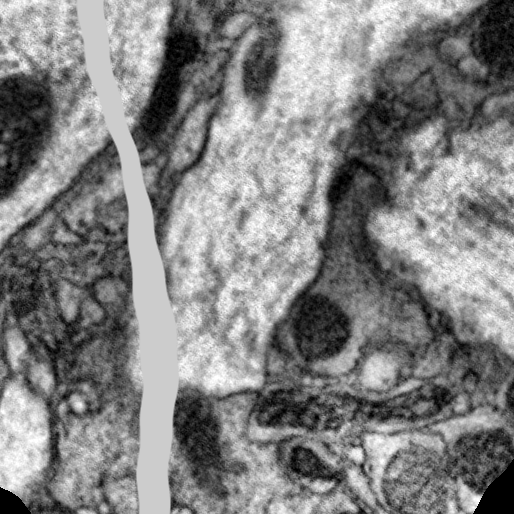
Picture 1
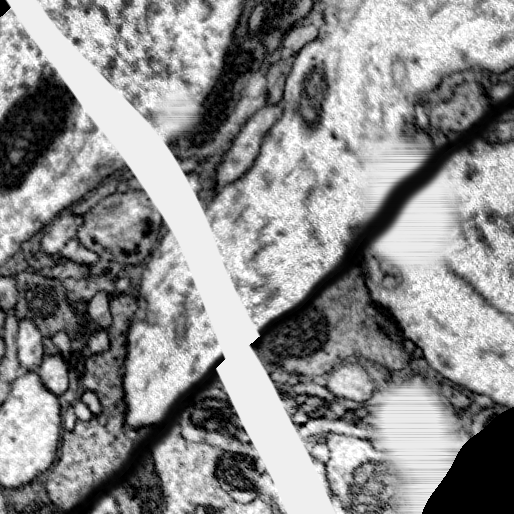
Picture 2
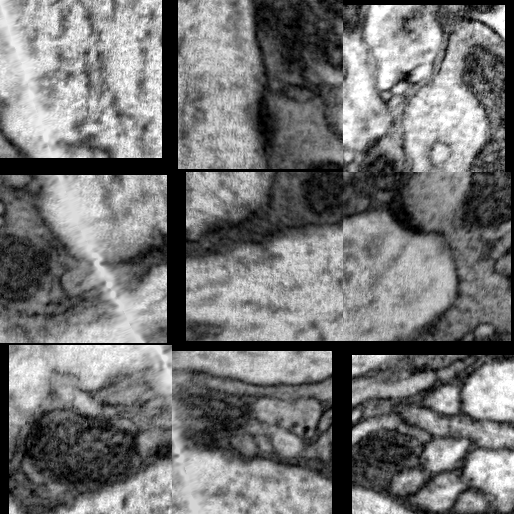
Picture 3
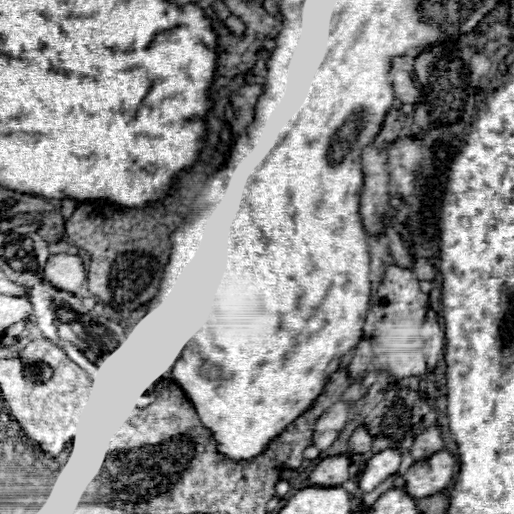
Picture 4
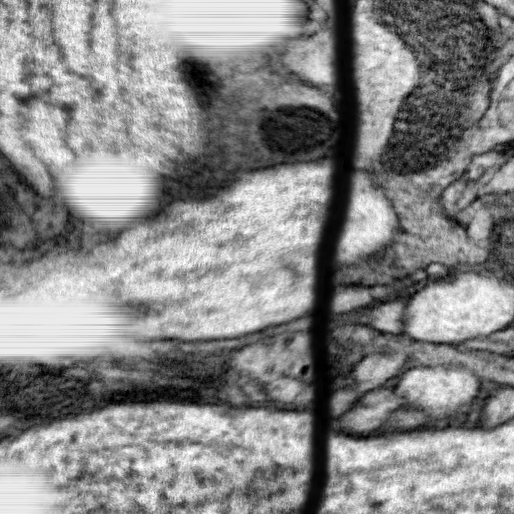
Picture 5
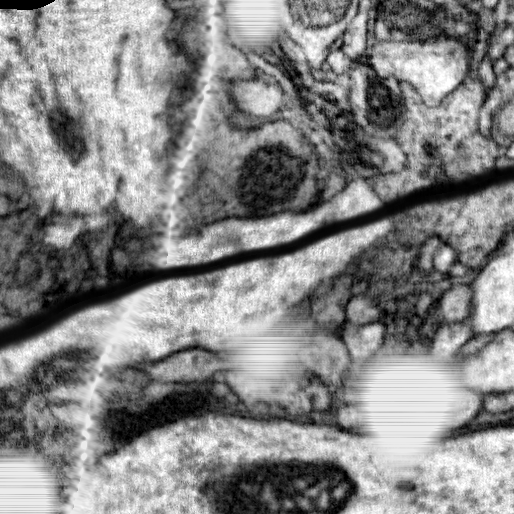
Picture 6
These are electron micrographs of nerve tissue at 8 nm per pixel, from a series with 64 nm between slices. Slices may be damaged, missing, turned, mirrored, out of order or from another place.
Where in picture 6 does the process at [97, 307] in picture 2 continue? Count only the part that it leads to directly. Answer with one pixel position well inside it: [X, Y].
[361, 310]

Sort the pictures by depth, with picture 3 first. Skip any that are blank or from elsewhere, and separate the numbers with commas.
3, 5, 4, 2, 1, 6

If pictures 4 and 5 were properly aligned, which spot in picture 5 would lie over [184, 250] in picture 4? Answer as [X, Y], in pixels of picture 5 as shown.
[259, 181]

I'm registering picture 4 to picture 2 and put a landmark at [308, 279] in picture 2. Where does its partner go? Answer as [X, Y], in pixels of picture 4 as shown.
[232, 262]

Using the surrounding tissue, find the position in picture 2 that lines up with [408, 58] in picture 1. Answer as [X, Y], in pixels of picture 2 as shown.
[455, 106]

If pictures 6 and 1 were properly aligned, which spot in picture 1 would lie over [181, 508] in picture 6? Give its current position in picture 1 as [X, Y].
[65, 42]

